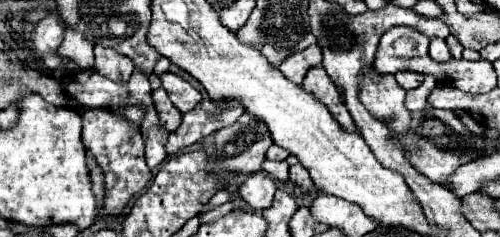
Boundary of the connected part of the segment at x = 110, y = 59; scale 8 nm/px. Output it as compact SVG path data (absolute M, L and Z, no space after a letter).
M95 46L95 70L99 70L99 74L117 80L117 82L127 82L131 72L133 72L133 62L131 58L119 54L117 50L105 48L105 46Z

